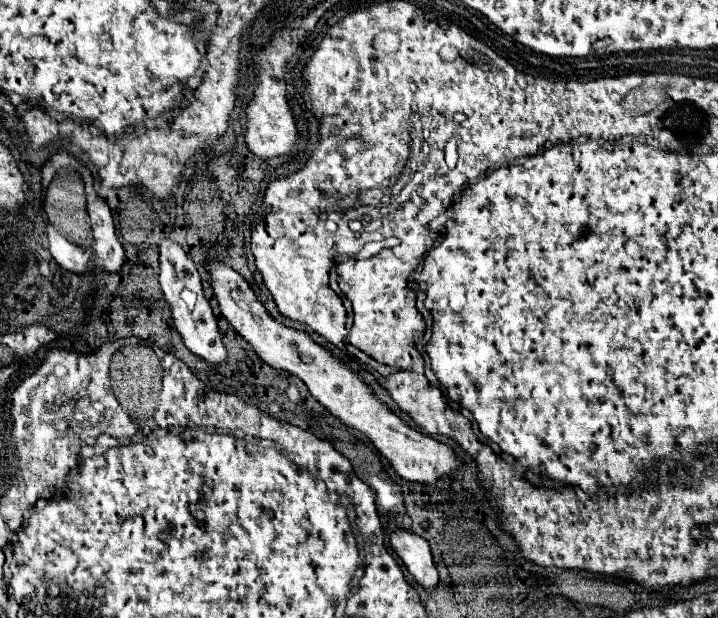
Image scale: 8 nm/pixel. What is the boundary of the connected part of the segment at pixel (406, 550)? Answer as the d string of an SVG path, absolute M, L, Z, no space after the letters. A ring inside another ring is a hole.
M397 530L391 534L391 546L405 562L409 574L425 588L435 590L439 584L439 572L431 556L429 542L413 532Z

